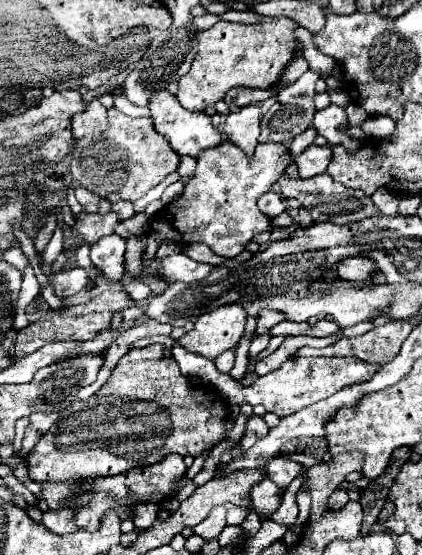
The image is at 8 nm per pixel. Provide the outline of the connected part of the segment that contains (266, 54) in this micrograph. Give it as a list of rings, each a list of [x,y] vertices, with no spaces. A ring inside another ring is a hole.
[[[265,18],[259,24],[231,24],[231,22],[217,22],[213,28],[203,30],[199,40],[199,50],[193,58],[191,70],[179,80],[177,98],[181,98],[183,108],[191,110],[205,110],[215,106],[223,100],[225,92],[235,86],[259,88],[267,90],[277,80],[281,70],[293,58],[289,50],[293,50],[293,28],[297,28],[291,18]]]

